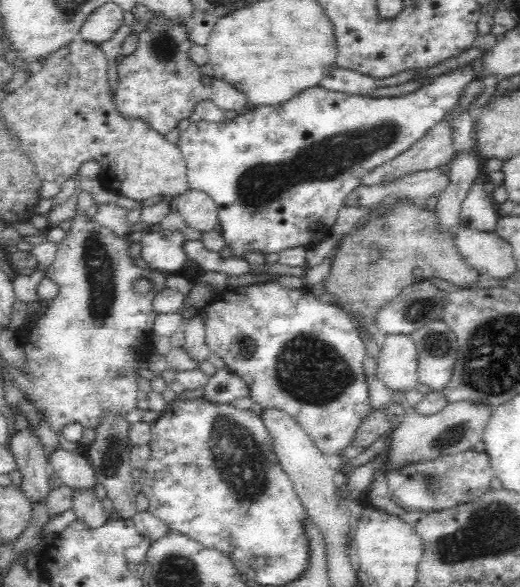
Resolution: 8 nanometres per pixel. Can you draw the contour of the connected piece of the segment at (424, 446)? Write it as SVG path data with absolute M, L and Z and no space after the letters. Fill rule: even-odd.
M460 402L446 404L434 415L406 414L406 419L386 433L387 446L382 452L383 471L398 472L411 464L435 461L440 457L452 456L467 451L481 441L484 424L490 415L490 407Z

